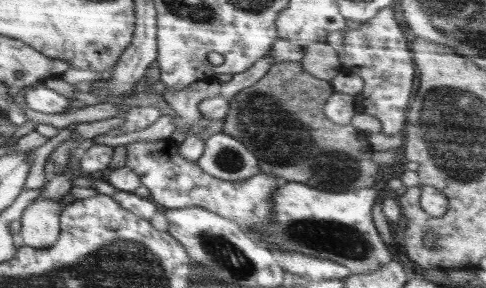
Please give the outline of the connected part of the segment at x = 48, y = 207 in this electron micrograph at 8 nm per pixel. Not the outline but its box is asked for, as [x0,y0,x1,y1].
[21,200,61,250]

